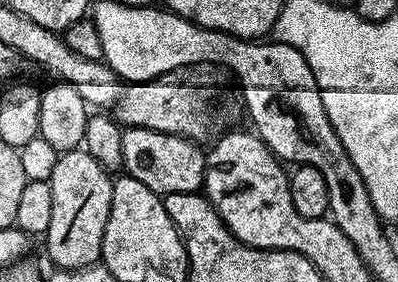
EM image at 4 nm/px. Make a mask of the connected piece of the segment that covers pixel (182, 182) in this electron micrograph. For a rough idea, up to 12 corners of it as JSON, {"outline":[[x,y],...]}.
{"outline":[[123,131],[123,168],[147,190],[201,192],[205,152],[184,136]]}

